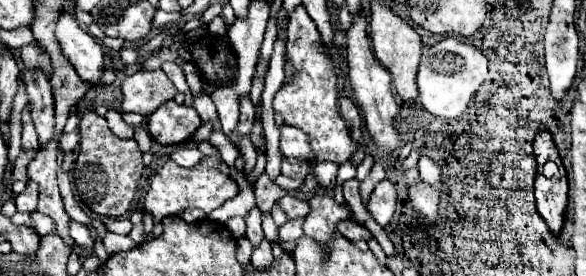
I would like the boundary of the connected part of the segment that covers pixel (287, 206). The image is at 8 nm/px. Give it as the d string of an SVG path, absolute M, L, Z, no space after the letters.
M282 197L278 201L278 205L286 211L288 219L298 219L298 217L306 217L310 213L310 205L306 201L300 201L300 199L294 199L294 197Z

